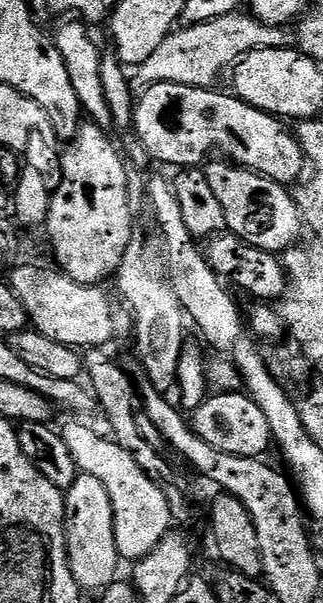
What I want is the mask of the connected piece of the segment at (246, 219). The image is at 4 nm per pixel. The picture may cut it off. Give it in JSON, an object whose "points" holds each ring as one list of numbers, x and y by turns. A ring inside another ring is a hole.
{"points":[[226,159,208,160,205,172,209,187,213,187,225,211,225,223,231,235,261,251,276,255,286,253,302,238,299,237,302,233,304,236,303,218,299,215,294,196,284,186,248,169,240,169]]}

